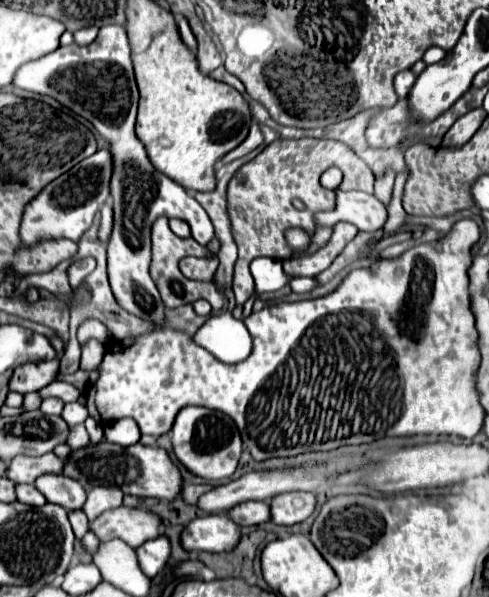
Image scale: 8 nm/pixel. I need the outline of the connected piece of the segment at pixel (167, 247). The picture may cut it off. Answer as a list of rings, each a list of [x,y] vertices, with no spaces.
[[[158,218],[152,226],[152,266],[150,266],[150,276],[156,286],[160,286],[162,300],[166,308],[178,308],[184,304],[192,304],[198,298],[204,298],[212,304],[212,310],[222,310],[224,308],[224,296],[218,292],[214,282],[198,282],[198,280],[188,280],[182,276],[178,270],[178,262],[184,256],[208,256],[208,250],[202,248],[194,238],[178,238],[170,228],[168,228],[168,218]]]

